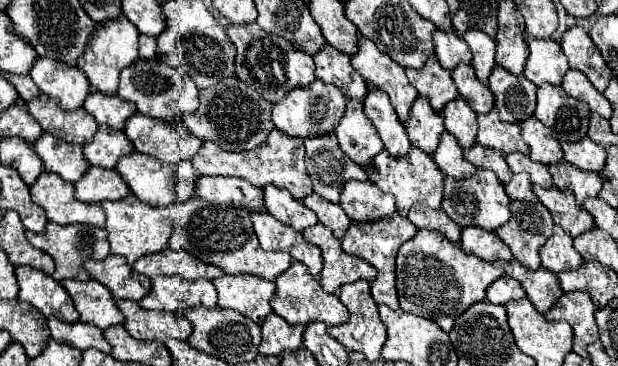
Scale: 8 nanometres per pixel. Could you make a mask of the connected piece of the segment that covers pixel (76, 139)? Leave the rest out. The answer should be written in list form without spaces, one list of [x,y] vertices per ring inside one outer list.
[[[40,94],[28,104],[28,112],[40,122],[44,132],[68,140],[72,144],[90,142],[98,130],[98,124],[90,114],[86,114],[86,110],[64,112],[56,108],[56,102],[52,98],[46,98],[44,94]]]

